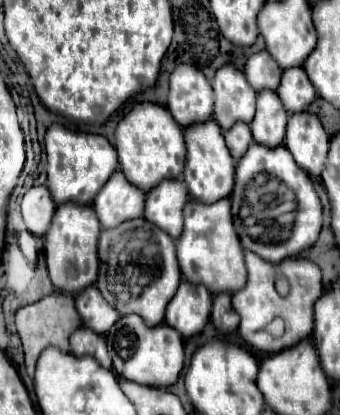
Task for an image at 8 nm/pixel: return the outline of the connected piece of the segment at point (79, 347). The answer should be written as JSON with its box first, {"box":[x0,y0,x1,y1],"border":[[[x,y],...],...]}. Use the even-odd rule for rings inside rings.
{"box":[71,326,111,368],"border":[[[81,326],[71,334],[71,352],[75,356],[93,356],[103,368],[111,368],[111,356],[107,350],[107,342],[101,334],[91,328]]]}

